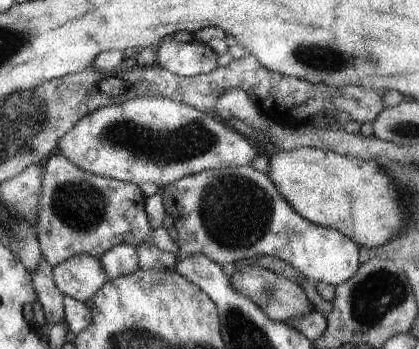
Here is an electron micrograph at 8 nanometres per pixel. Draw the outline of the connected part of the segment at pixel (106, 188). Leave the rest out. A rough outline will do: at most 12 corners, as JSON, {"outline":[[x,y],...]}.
{"outline":[[59,152],[42,164],[36,230],[53,268],[79,253],[145,243],[138,184],[91,174]]}

